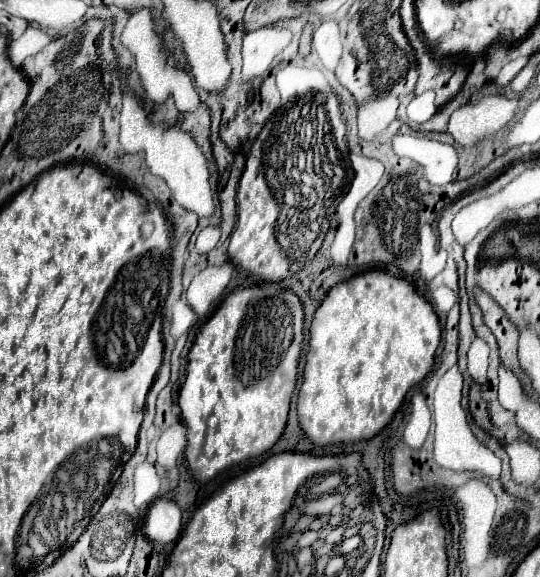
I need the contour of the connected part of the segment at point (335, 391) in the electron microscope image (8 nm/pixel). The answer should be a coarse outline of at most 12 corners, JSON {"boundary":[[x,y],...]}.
{"boundary":[[405,279],[335,285],[311,323],[299,425],[375,437],[435,365]]}

